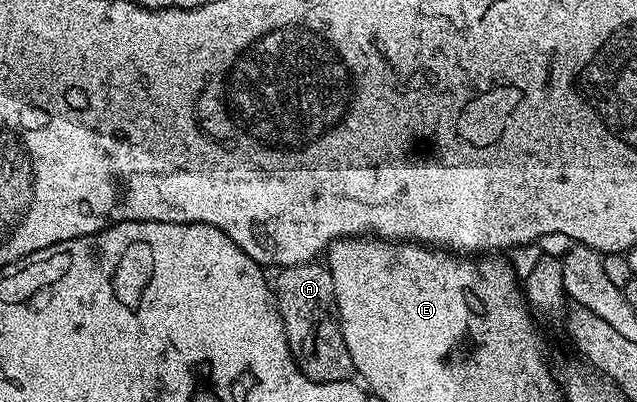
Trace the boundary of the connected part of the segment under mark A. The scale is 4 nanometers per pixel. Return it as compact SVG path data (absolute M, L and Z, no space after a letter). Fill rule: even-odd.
M318 260L306 261L300 265L285 265L273 277L275 302L279 304L279 314L285 327L285 335L289 343L289 351L297 363L297 367L309 379L321 383L352 380L355 368L353 359L349 355L349 347L345 347L345 339L341 335L339 326L339 312L335 306L335 292L333 291L333 275L326 264Z

